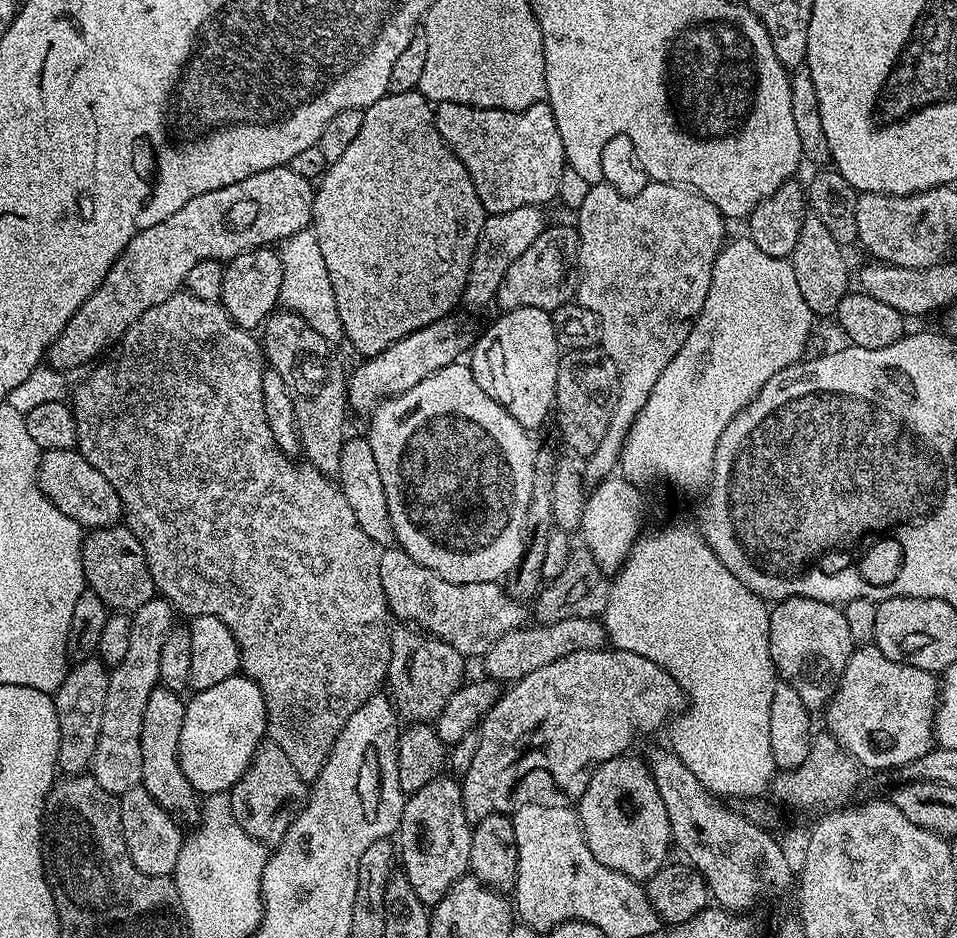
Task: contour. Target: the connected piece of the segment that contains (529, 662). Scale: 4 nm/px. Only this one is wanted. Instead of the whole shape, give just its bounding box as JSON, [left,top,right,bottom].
[482,616,608,682]

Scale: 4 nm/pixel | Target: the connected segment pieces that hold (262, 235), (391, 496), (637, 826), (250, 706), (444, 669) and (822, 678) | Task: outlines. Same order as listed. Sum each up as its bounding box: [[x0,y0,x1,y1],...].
[[46,166,313,370],[366,362,536,584],[578,755,673,882],[178,674,268,794],[387,626,465,724],[768,596,854,709]]

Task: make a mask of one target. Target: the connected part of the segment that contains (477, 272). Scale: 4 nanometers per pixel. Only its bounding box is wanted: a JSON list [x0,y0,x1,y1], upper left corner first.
[463,206,546,308]

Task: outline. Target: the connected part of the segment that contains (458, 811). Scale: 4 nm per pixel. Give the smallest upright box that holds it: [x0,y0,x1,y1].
[398,775,473,906]

